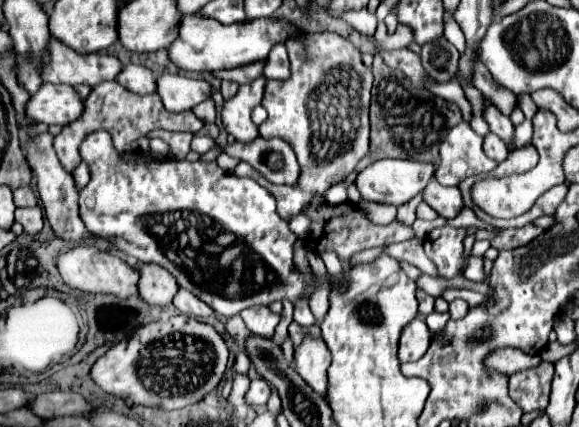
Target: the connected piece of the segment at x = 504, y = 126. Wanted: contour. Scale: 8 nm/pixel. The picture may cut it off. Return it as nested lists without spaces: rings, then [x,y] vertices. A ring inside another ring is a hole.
[[[484,97],[484,103],[486,103],[486,107],[484,107],[484,121],[488,123],[490,131],[496,133],[500,139],[504,139],[504,143],[510,147],[510,141],[512,141],[512,135],[514,135],[512,121],[508,117],[504,117],[504,113],[500,113],[492,105],[492,101],[488,101],[486,97]]]

